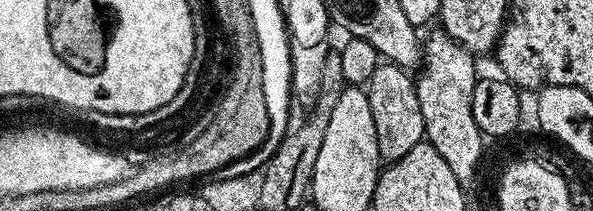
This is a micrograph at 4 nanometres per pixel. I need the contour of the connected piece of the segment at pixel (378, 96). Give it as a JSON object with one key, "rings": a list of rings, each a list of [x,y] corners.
{"rings":[[[391,61],[381,62],[366,84],[370,114],[374,117],[374,134],[378,137],[378,153],[385,164],[397,163],[414,145],[425,142],[422,105],[418,105],[418,93],[413,76],[403,67]]]}

